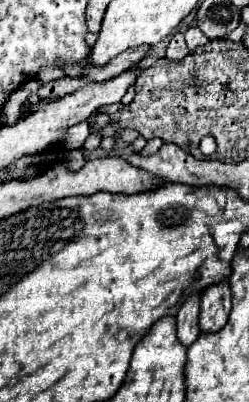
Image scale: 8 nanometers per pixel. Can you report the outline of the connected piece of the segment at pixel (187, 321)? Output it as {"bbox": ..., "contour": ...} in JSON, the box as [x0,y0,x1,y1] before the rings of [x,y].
{"bbox":[177,295,199,347],"contour":[[[191,295],[179,309],[177,313],[177,339],[179,343],[183,343],[185,347],[189,347],[191,343],[197,341],[199,337],[199,325],[197,325],[197,317],[199,317],[199,295]]]}

